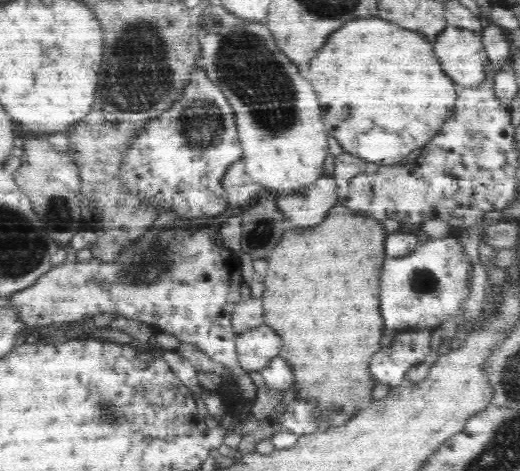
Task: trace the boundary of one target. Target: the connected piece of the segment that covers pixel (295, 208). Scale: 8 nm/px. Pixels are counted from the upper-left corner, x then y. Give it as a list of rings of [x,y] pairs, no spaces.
[[[325,172],[310,188],[277,197],[277,209],[288,218],[292,228],[311,228],[321,224],[337,204],[336,182]]]

